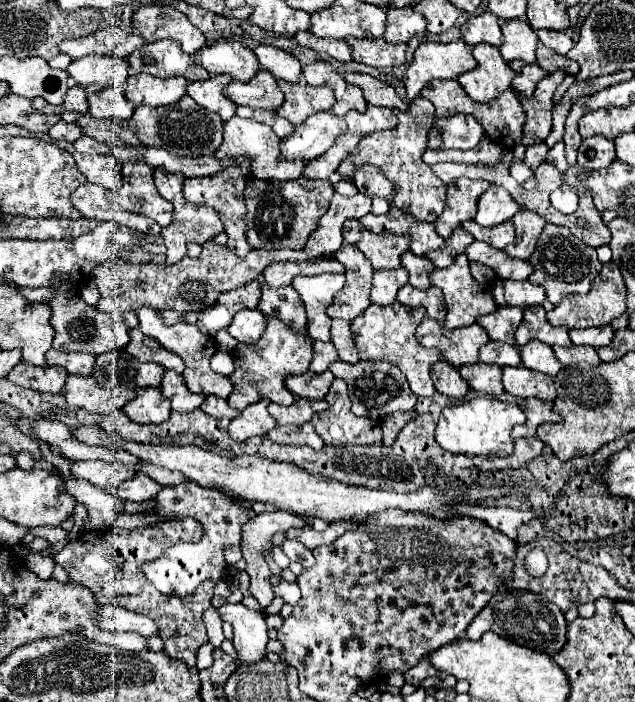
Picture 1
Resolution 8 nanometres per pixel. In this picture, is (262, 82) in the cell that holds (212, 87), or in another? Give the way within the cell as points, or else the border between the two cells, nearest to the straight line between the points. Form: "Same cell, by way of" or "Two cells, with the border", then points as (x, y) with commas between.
Two cells, with the border (232, 79), (231, 82), (229, 82), (229, 84), (227, 84), (223, 88), (223, 94), (229, 100), (231, 100), (231, 102), (234, 102), (238, 107)

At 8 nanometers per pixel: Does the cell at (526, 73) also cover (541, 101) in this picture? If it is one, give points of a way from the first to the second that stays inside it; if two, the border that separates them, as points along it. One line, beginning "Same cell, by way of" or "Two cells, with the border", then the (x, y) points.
Two cells, with the border (517, 93), (523, 93), (527, 96), (533, 95), (536, 85), (541, 80), (544, 80), (548, 76), (548, 74)

